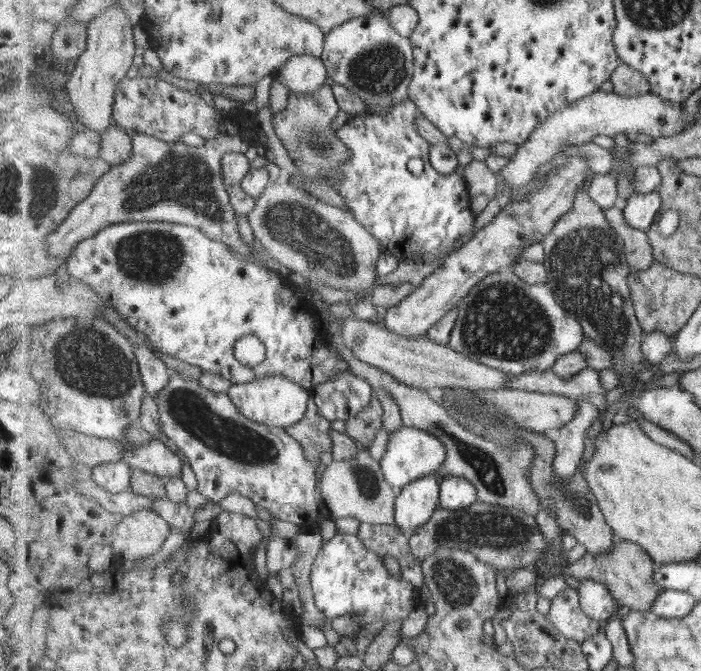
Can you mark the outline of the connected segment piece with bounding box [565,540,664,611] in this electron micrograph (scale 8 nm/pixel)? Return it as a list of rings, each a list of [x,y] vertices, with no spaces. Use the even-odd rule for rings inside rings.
[[[617,540],[615,547],[611,548],[607,554],[593,554],[586,551],[581,558],[565,567],[565,574],[575,578],[580,583],[584,580],[595,580],[607,586],[611,596],[619,606],[626,606],[631,610],[650,610],[653,602],[659,598],[663,592],[663,587],[656,582],[657,564],[652,560],[652,556],[639,544]]]

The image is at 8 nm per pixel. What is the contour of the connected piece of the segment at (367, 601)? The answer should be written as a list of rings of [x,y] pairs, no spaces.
[[[336,533],[319,552],[310,580],[312,581],[311,585],[313,585],[317,608],[330,619],[355,613],[365,616],[364,623],[377,624],[377,622],[383,622],[386,626],[397,622],[397,620],[405,620],[420,603],[420,589],[408,581],[404,574],[401,578],[395,578],[383,566],[383,558],[375,551],[370,550],[356,535],[349,536]]]

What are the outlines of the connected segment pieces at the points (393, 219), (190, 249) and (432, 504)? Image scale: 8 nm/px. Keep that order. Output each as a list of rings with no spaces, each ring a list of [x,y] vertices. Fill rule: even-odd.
[[[408,98],[407,101],[400,103],[389,111],[381,112],[380,114],[376,111],[359,114],[353,116],[347,124],[344,124],[338,131],[338,134],[339,138],[347,144],[347,148],[351,148],[351,153],[350,158],[340,166],[340,174],[343,176],[343,179],[341,179],[341,185],[339,185],[337,193],[345,200],[346,205],[352,211],[354,217],[381,242],[384,252],[393,254],[393,256],[399,258],[399,260],[421,260],[423,262],[433,262],[433,264],[435,264],[435,262],[443,256],[443,252],[449,252],[449,248],[453,248],[453,246],[459,242],[459,238],[463,238],[463,236],[471,234],[473,230],[477,230],[475,226],[476,215],[471,211],[472,197],[470,196],[470,189],[468,188],[466,178],[454,172],[446,173],[442,170],[437,170],[430,162],[431,147],[433,146],[426,137],[423,137],[422,134],[419,133],[418,118],[419,108]],[[411,160],[423,161],[423,171],[421,174],[415,174],[415,172],[409,170],[409,162],[411,162]]]
[[[123,221],[122,223],[111,224],[107,228],[103,228],[101,232],[97,232],[93,238],[89,240],[83,240],[78,244],[78,247],[74,249],[74,252],[70,257],[67,258],[67,272],[68,274],[74,275],[75,278],[83,280],[85,284],[91,284],[93,290],[101,296],[105,296],[107,300],[110,300],[110,304],[114,307],[114,310],[127,321],[129,326],[141,332],[143,336],[149,342],[151,342],[153,348],[157,348],[159,352],[165,352],[173,358],[179,358],[183,362],[187,362],[191,365],[197,364],[201,371],[209,374],[217,374],[225,378],[225,380],[231,380],[232,384],[245,384],[253,380],[266,378],[271,375],[283,375],[290,377],[295,383],[303,385],[310,392],[315,391],[315,388],[319,384],[325,384],[327,380],[333,380],[337,378],[339,374],[349,371],[349,362],[343,360],[341,355],[333,349],[326,342],[327,334],[325,333],[325,326],[317,326],[319,319],[317,314],[319,313],[309,302],[305,295],[299,294],[295,290],[296,285],[291,283],[287,277],[282,277],[277,272],[269,270],[265,265],[259,265],[259,263],[253,263],[241,255],[241,253],[233,251],[229,245],[220,240],[213,240],[210,236],[207,236],[202,229],[188,225],[188,224],[177,224],[170,222],[159,222],[159,221]],[[247,334],[253,334],[261,338],[261,342],[265,344],[267,348],[266,359],[261,364],[255,366],[247,366],[241,364],[237,358],[235,358],[235,343],[237,340],[241,340],[243,336]]]
[[[423,476],[403,487],[396,496],[396,525],[407,537],[414,536],[415,530],[427,524],[436,510],[440,508],[440,484],[437,476]]]

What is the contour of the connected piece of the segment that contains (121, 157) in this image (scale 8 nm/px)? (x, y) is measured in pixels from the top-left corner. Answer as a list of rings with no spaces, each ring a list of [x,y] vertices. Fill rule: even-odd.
[[[114,126],[108,128],[102,134],[100,155],[104,160],[107,160],[107,162],[109,162],[114,167],[123,165],[127,160],[130,160],[133,157],[133,143],[131,133],[123,130],[122,128],[117,130]]]

